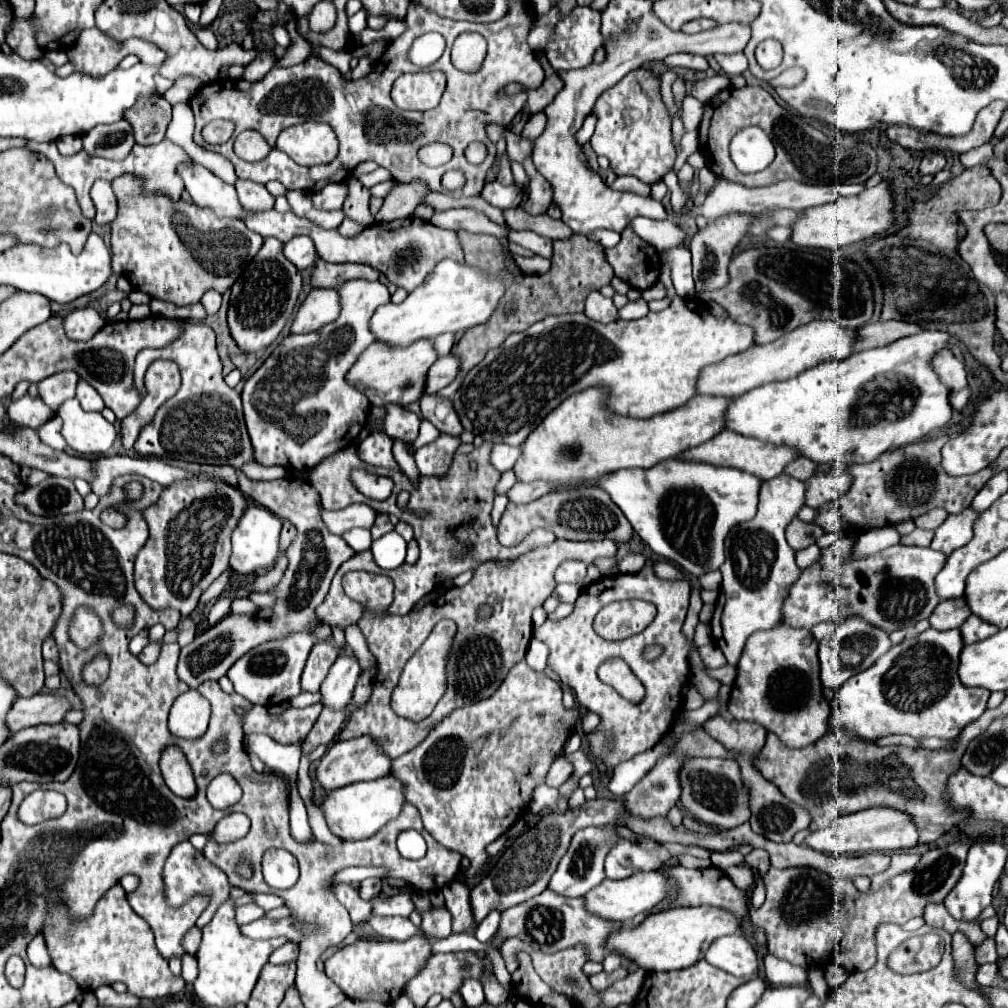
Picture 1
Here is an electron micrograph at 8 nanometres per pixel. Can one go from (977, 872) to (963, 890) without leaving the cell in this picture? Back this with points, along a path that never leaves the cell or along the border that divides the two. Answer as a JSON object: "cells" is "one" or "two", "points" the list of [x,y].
{"cells":"one","points":[[972,881]]}

